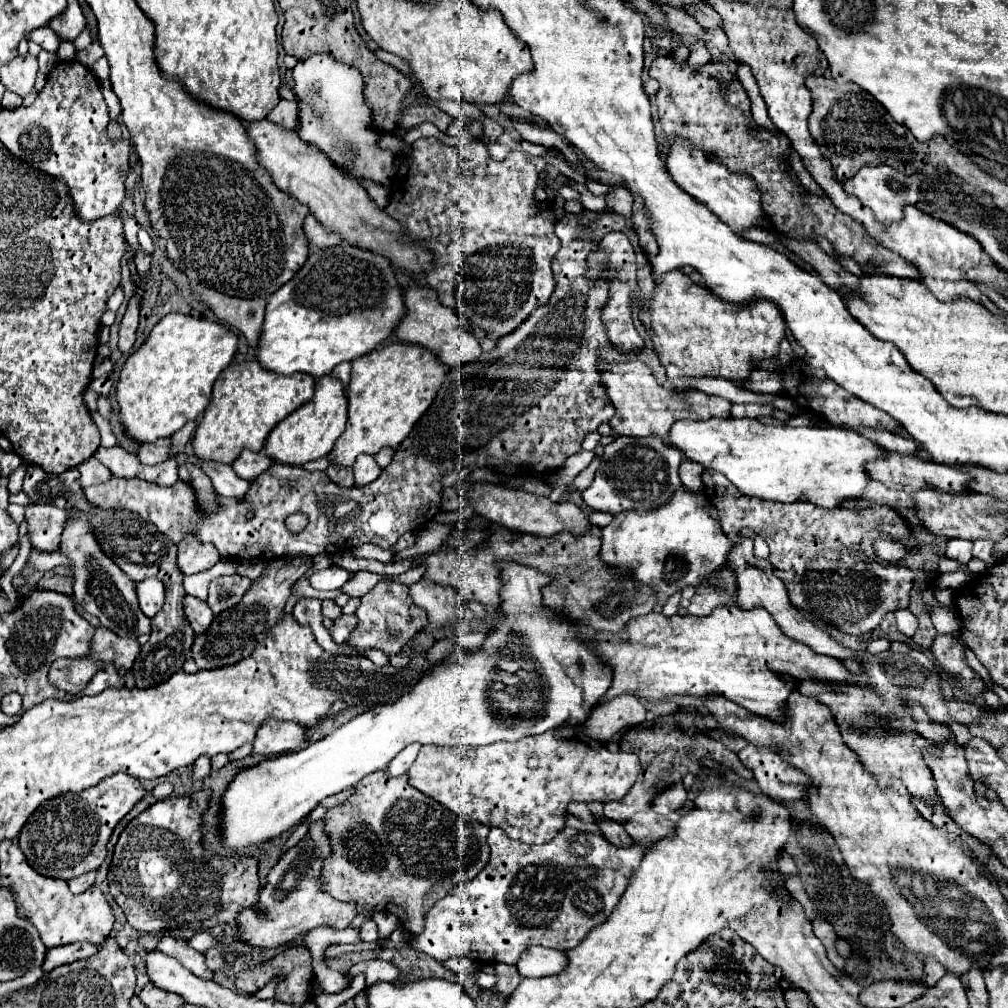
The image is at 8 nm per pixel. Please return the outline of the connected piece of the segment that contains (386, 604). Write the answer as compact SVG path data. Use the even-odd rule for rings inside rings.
M379 582L361 598L361 606L355 614L359 618L359 624L347 640L347 646L351 650L343 650L343 654L361 654L367 648L379 648L389 656L393 654L393 650L401 650L401 646L405 646L405 638L413 638L417 632L421 632L421 626L425 626L425 614L421 614L421 610L413 606L409 588L395 582ZM389 634L401 634L401 638L389 642Z

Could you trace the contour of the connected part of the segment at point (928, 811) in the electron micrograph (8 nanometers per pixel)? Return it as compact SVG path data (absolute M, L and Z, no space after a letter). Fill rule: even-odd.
M913 798L913 806L921 812L921 816L925 816L925 820L929 820L933 826L941 828L941 830L947 830L951 834L961 834L961 828L953 824L951 816L945 812L945 808L941 806L941 802L937 800L935 806L925 806L921 800Z

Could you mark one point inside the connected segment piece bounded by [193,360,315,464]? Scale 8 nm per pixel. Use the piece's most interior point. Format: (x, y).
(248, 400)

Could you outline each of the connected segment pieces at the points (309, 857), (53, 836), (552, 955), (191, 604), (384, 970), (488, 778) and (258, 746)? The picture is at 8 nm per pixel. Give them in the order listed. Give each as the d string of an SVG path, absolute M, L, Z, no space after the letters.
M311 822L307 834L279 858L267 876L267 886L259 894L259 908L267 916L259 918L253 910L243 910L239 918L239 938L263 948L279 948L319 926L347 928L357 914L357 904L341 902L329 892L321 890L323 862L331 854L333 848L331 838L325 834L325 822Z
M115 774L101 780L85 794L63 794L43 802L33 818L19 832L19 846L27 862L43 876L71 880L89 870L97 870L107 856L105 844L117 822L143 798L145 790L139 780L127 774Z
M531 946L521 954L517 968L519 974L527 978L543 978L543 976L555 976L563 972L569 964L569 958L563 950L545 948L545 946Z
M187 594L183 598L183 608L185 608L185 616L187 616L189 624L193 626L195 634L203 634L213 620L213 612L209 610L209 604L205 600L199 600L199 598Z
M367 960L359 962L353 965L348 972L349 977L354 977L359 974L365 975L366 986L371 986L376 982L393 982L399 974L403 974L397 966L393 966L391 962L385 962L385 960Z
M561 726L517 742L495 742L489 746L435 746L425 744L411 766L409 784L445 808L471 816L489 828L501 828L511 840L525 844L547 844L567 826L567 806L571 802L607 804L623 800L641 772L639 758L629 752L609 752L603 742L591 740L573 726Z
M267 722L257 732L253 742L253 752L263 756L275 756L281 752L291 752L309 742L307 730L293 722Z

